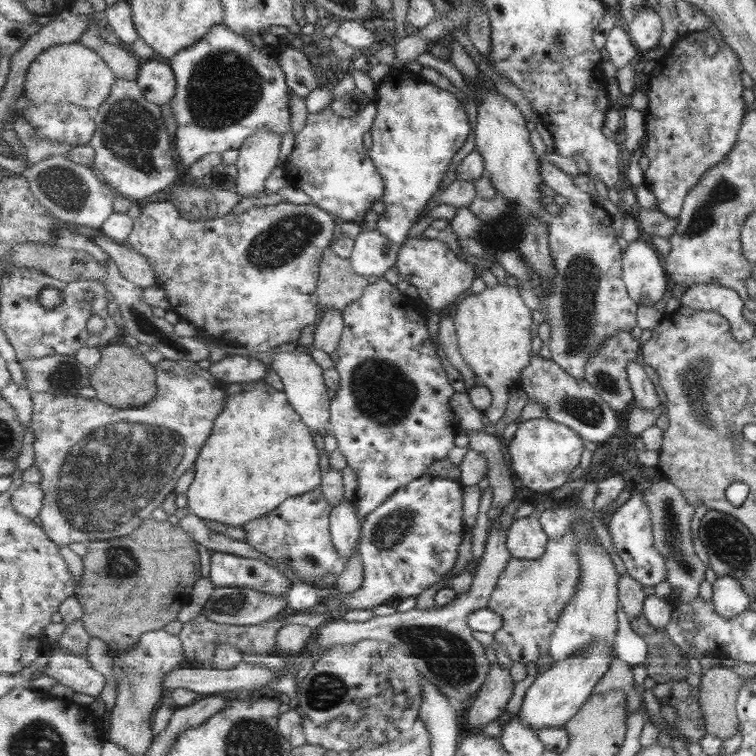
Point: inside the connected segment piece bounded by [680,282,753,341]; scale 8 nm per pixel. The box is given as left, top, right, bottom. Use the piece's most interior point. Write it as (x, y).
(710, 297)

